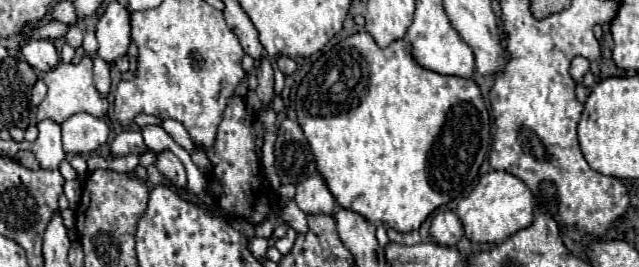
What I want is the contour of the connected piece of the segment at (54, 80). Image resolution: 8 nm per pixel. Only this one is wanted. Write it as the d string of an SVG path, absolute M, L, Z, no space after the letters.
M84 56L78 64L72 64L72 62L60 62L54 70L50 70L46 76L44 76L44 82L48 84L48 94L46 98L42 100L42 104L38 106L38 120L44 120L44 118L50 118L58 124L62 124L64 120L68 120L72 114L78 114L78 112L86 112L86 114L92 114L92 116L106 116L108 114L108 100L96 90L94 86L94 74L92 74L92 58Z

